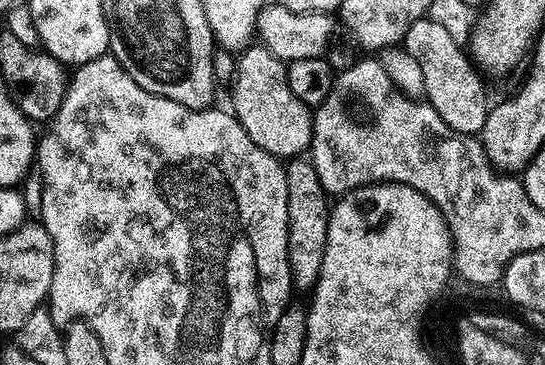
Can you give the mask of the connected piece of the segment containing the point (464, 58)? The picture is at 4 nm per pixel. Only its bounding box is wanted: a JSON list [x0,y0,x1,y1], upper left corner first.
[401,17,489,136]

